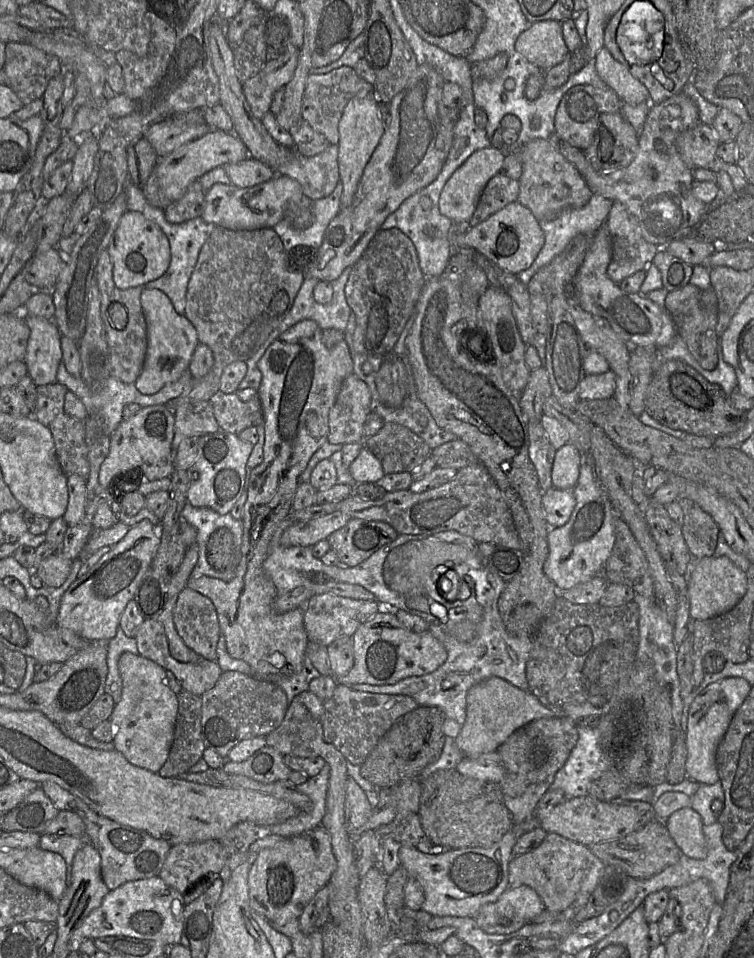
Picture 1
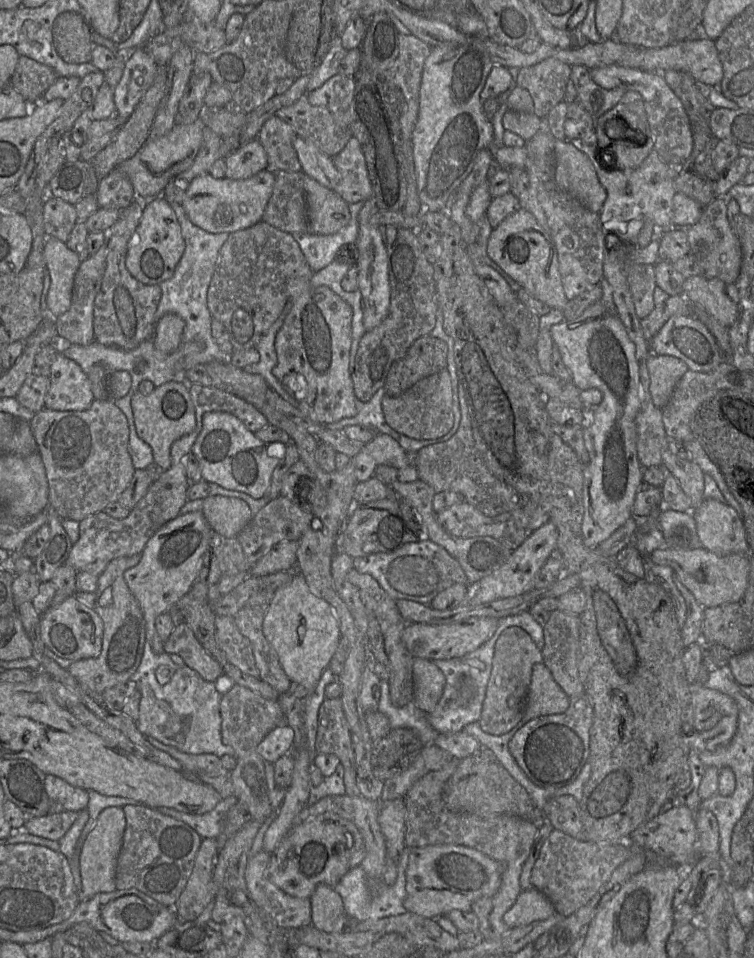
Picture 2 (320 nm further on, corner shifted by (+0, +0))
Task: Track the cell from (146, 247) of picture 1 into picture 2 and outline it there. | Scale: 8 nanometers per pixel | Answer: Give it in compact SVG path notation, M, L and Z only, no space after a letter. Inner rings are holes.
M163 195L143 200L143 212L127 252L126 268L146 285L170 279L185 251L181 226L170 203Z

